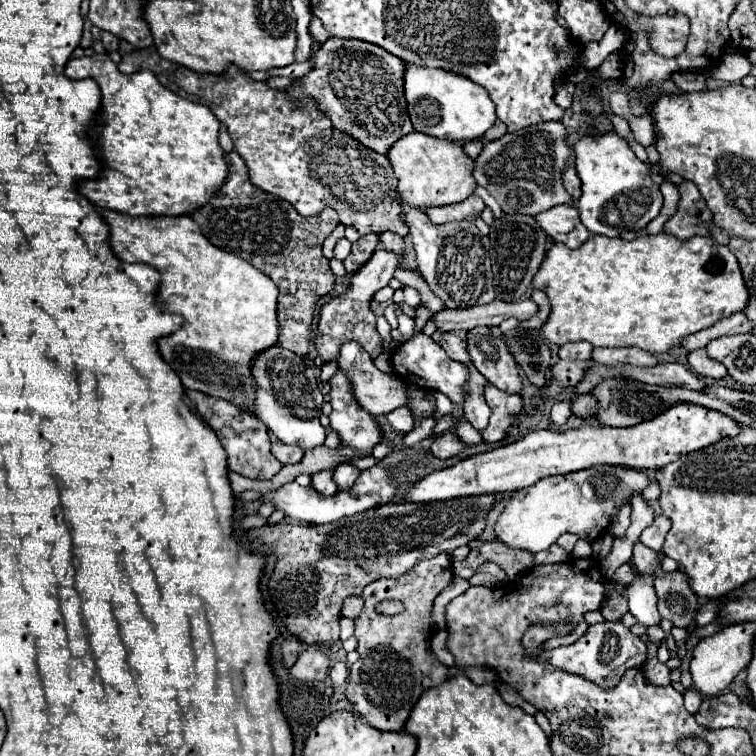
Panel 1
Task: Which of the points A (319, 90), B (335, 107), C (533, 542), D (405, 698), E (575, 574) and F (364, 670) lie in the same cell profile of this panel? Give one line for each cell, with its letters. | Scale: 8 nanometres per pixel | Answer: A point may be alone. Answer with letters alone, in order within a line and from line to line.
A B
C
D F
E

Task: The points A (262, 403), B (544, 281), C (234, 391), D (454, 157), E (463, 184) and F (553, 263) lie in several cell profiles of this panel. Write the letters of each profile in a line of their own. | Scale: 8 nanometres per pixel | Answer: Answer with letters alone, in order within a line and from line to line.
A
B F
C
D E

